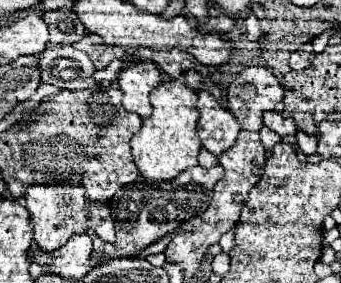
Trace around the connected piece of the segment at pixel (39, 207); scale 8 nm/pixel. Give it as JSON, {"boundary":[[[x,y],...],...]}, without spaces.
{"boundary":[[[60,184],[30,186],[24,194],[24,206],[28,208],[28,212],[34,220],[34,240],[38,244],[38,248],[44,252],[54,252],[56,248],[66,244],[66,240],[72,238],[74,234],[86,232],[86,228],[92,228],[102,240],[114,242],[114,222],[108,222],[108,220],[112,220],[108,204],[94,202],[88,212],[86,210],[86,192],[82,190],[82,186],[60,186]]]}

